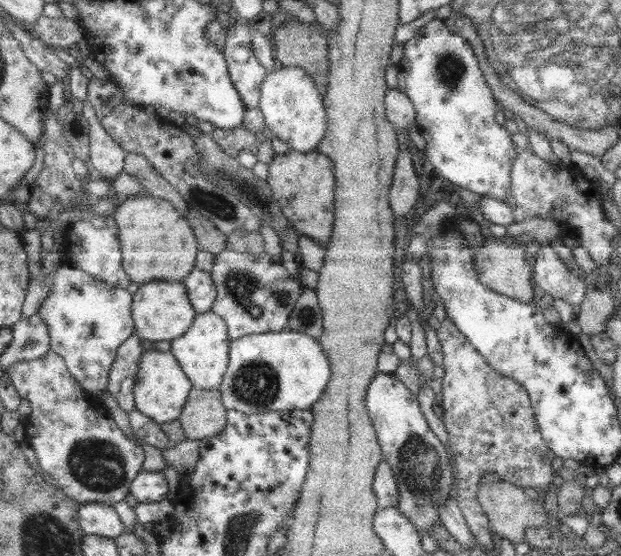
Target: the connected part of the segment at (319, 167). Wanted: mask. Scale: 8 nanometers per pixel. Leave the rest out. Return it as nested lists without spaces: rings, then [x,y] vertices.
[[[292,149],[289,154],[275,155],[268,165],[267,180],[270,182],[276,199],[280,202],[285,217],[303,235],[309,236],[320,244],[328,246],[334,236],[335,225],[335,164],[327,155],[317,150],[310,153]]]

